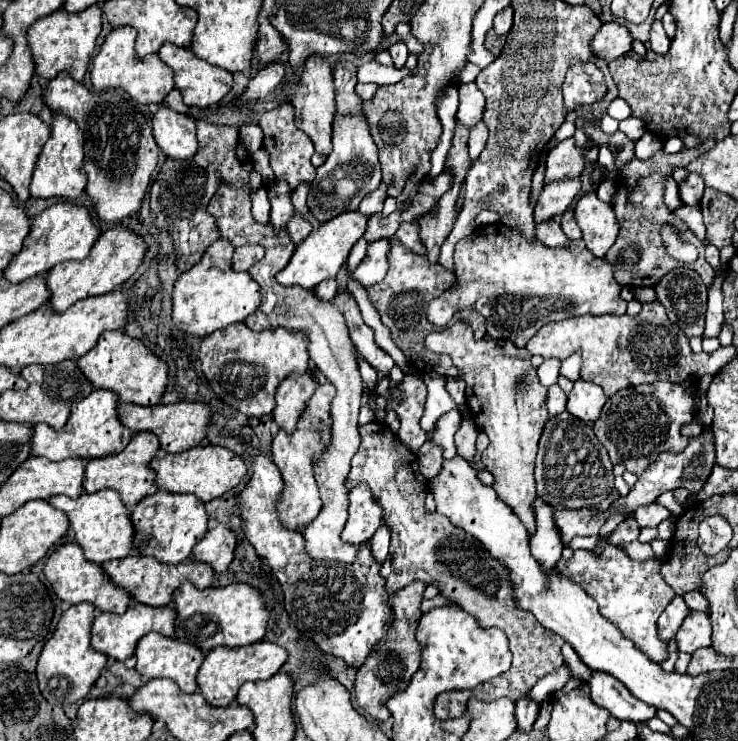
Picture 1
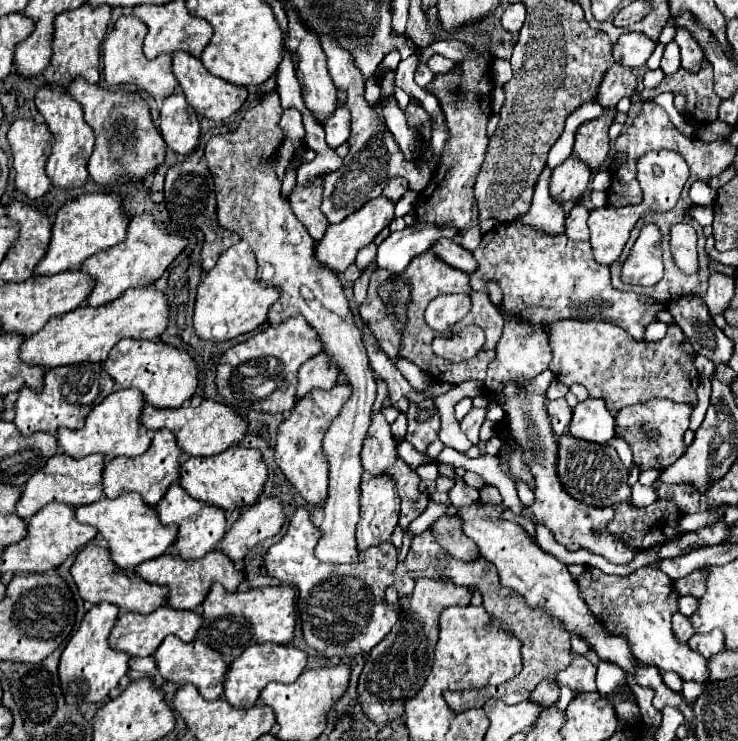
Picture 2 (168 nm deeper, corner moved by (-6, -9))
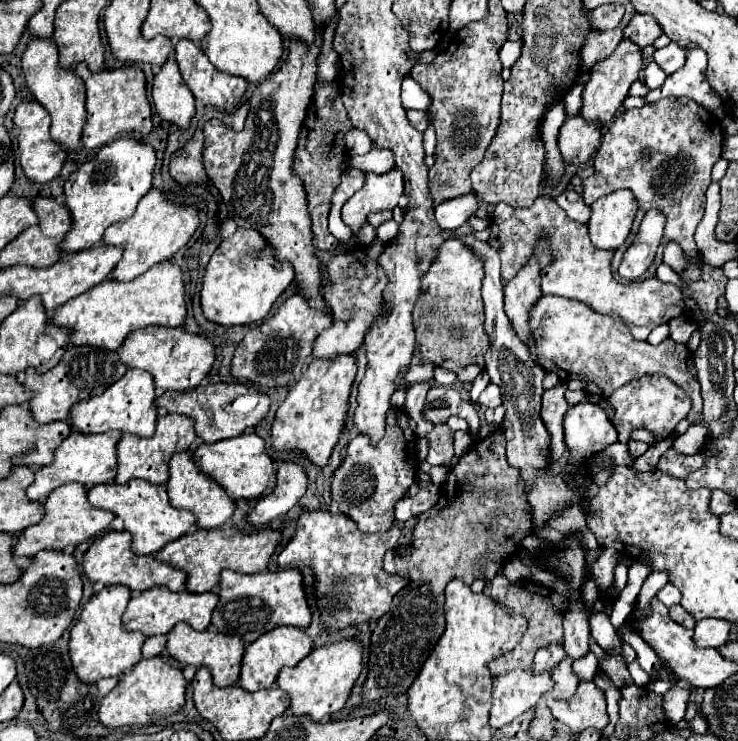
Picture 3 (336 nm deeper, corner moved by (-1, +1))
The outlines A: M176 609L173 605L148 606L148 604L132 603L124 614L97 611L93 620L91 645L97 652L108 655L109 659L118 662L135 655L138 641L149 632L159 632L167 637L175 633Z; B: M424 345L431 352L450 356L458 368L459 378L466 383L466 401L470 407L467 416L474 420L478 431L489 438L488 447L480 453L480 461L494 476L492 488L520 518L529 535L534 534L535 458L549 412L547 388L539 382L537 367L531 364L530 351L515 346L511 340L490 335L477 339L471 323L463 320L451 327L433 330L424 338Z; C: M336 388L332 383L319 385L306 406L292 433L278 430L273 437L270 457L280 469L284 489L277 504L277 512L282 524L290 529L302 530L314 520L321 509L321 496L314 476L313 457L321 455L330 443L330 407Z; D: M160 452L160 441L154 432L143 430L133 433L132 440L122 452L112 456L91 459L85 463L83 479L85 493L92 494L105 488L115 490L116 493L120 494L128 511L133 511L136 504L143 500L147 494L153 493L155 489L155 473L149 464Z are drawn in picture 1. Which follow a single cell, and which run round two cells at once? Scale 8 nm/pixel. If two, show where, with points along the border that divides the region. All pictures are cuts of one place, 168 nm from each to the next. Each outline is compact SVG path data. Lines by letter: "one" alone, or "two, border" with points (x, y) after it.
A: one
B: one
C: one
D: one

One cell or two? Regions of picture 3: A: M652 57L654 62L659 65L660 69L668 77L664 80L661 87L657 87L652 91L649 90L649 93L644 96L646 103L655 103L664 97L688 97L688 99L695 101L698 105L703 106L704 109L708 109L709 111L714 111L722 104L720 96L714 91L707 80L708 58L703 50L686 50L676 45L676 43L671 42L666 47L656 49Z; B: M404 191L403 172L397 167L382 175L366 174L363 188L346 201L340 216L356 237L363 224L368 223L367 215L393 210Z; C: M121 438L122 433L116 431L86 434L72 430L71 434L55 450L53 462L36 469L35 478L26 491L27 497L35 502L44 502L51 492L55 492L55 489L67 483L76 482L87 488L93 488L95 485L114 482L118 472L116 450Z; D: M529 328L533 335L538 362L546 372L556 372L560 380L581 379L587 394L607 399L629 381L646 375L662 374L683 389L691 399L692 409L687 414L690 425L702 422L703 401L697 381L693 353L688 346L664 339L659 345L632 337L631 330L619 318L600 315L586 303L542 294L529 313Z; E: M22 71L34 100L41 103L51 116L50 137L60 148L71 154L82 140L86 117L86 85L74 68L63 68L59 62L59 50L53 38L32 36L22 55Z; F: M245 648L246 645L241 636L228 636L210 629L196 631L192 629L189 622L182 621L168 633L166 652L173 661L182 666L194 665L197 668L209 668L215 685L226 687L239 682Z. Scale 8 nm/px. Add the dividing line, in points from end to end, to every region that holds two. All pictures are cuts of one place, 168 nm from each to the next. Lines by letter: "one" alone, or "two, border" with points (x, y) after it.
A: two, border (687, 50), (684, 63), (668, 76)
B: one
C: one
D: one
E: one
F: one

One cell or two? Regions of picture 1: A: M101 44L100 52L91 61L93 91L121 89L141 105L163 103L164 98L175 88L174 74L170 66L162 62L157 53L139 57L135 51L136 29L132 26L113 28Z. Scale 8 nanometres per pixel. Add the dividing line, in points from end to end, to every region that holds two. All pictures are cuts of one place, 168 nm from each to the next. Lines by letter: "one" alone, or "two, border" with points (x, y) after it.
A: one

